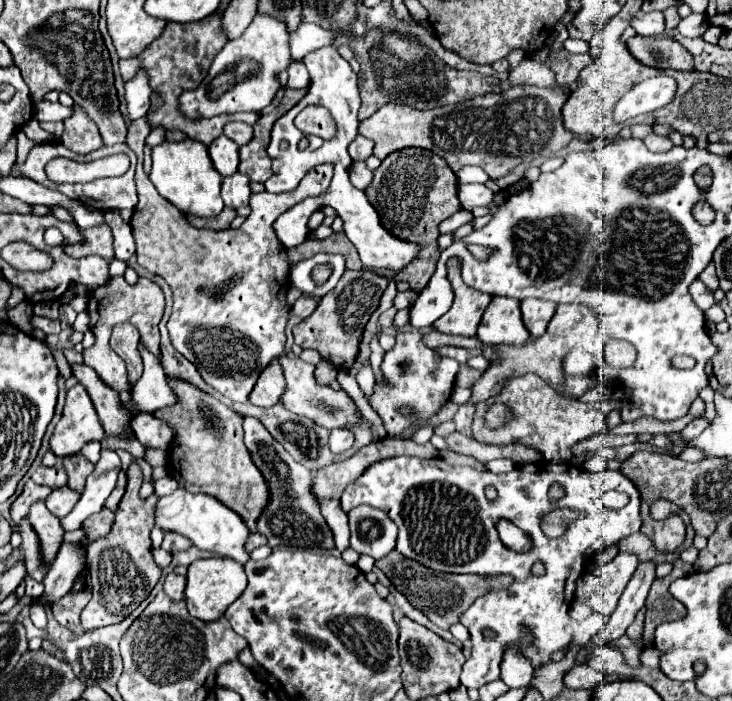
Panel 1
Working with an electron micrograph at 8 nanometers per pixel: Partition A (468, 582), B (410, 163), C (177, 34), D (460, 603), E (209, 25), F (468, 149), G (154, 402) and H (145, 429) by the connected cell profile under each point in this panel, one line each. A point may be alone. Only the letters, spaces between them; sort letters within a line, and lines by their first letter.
A D
B
C E
F
G
H

